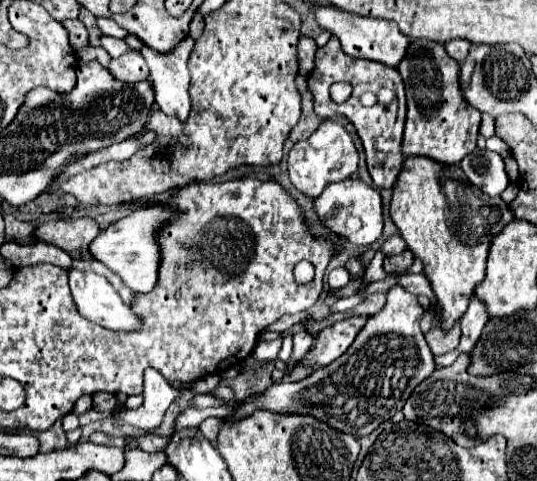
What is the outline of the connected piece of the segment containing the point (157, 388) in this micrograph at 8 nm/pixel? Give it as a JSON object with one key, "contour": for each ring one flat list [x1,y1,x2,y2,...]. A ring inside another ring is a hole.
{"contour":[[146,371,144,375,144,403,138,409,118,409,112,413,114,425,132,425,140,427,144,425,146,431,158,427,164,419,166,409,170,403,174,403,180,393,184,393,188,387,172,387,158,371]]}

